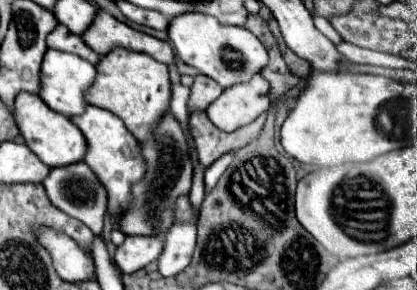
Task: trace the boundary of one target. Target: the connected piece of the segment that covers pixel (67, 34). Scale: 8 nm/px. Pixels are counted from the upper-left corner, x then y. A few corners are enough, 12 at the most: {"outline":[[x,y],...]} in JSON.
{"outline":[[60,24],[48,34],[48,48],[78,54],[96,64],[94,50]]}

